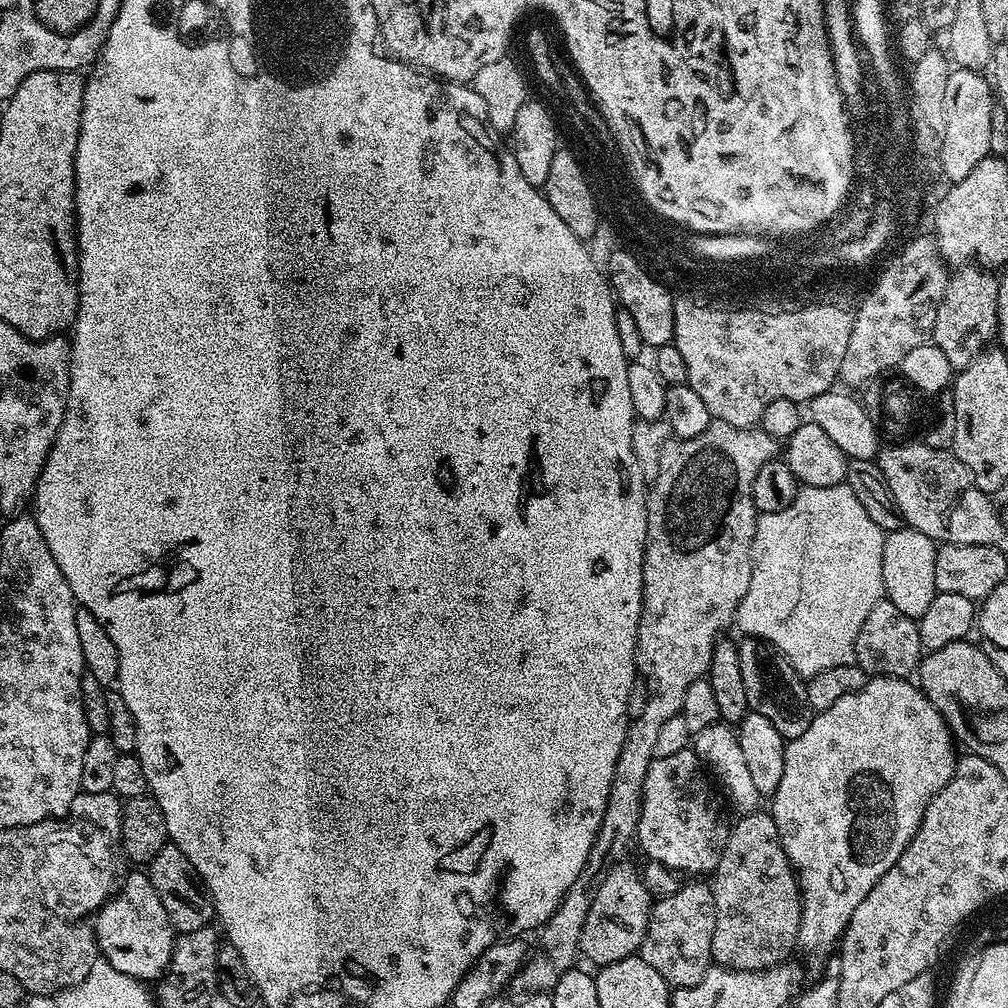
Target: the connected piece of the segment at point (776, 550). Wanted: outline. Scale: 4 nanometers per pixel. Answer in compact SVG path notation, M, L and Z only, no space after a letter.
M845 482L834 486L804 486L797 491L794 502L786 506L786 510L777 512L765 512L757 515L756 533L754 534L754 546L752 547L752 577L750 578L750 590L742 598L742 602L736 611L735 627L740 627L748 636L757 636L757 641L772 644L786 659L790 666L801 678L811 678L822 674L822 670L830 670L832 666L846 666L856 663L854 654L854 642L858 638L858 630L862 630L862 622L866 622L866 614L874 610L874 606L885 595L883 582L883 544L886 533L878 526L878 522L870 519L870 514L858 502L854 490Z

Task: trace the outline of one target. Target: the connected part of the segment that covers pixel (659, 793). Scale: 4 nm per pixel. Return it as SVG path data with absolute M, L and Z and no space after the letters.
M691 747L678 750L678 754L670 754L670 758L656 758L653 760L650 770L646 774L644 793L642 794L642 814L638 818L638 826L636 827L636 835L634 837L635 843L637 845L640 843L640 848L645 852L645 857L647 857L648 860L653 860L666 868L671 868L672 871L677 874L689 872L689 874L692 875L689 877L692 878L704 878L716 871L716 867L718 866L718 858L722 858L722 850L726 850L728 830L730 827L730 820L727 820L727 818L724 817L724 812L722 809L720 809L720 804L718 801L716 801L716 796L714 793L712 793L712 788L710 785L708 785L707 778L704 777L704 772L706 774L705 765Z

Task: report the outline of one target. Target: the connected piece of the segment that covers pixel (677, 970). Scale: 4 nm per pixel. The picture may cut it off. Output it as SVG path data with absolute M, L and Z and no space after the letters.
M688 882L685 886L677 887L674 894L661 896L653 903L652 913L644 940L640 944L640 955L673 989L693 988L706 978L708 969L713 967L712 943L714 942L714 922L716 921L716 907L714 906L714 894L712 885L708 882Z

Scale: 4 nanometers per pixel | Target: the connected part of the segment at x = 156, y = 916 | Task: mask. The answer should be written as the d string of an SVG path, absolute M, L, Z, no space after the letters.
M132 871L121 879L116 893L95 913L96 946L99 955L114 970L122 970L122 974L130 974L141 982L156 982L168 968L176 936L147 871Z

